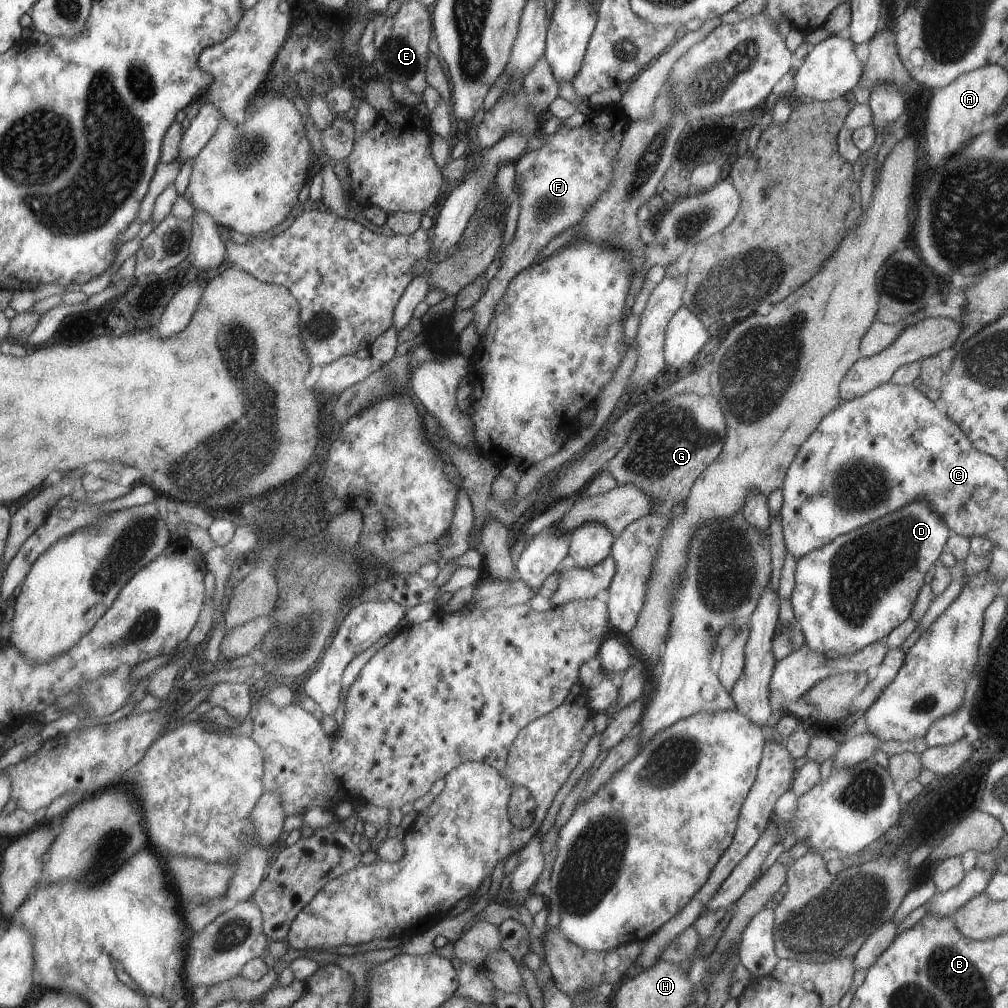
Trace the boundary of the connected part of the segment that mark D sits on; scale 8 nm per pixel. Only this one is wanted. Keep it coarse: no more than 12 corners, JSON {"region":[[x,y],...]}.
{"region":[[922,499],[799,558],[805,643],[910,619],[952,530]]}

